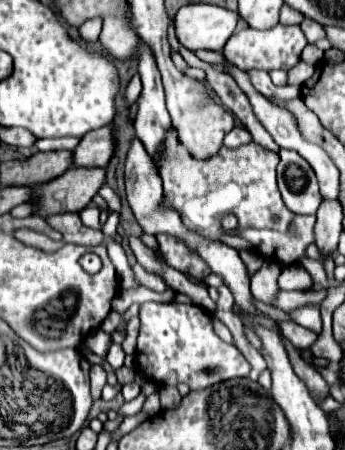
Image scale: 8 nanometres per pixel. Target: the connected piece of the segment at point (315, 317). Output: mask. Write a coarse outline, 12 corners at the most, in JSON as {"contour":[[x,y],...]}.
{"contour":[[320,305],[290,311],[292,321],[316,333],[322,331]]}

